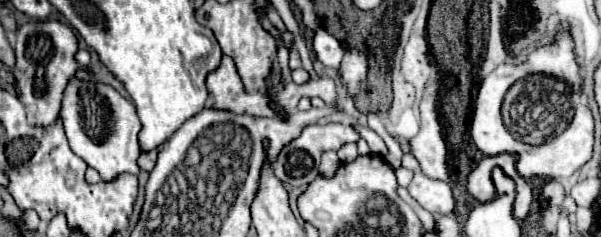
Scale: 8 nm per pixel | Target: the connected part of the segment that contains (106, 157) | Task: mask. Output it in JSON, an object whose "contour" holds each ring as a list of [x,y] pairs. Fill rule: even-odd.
{"contour":[[[73,76],[71,82],[67,82],[67,88],[63,92],[59,118],[63,122],[71,150],[77,156],[81,156],[87,162],[87,166],[95,168],[101,174],[103,182],[111,182],[119,174],[125,174],[125,172],[134,175],[141,172],[137,165],[137,158],[141,154],[139,144],[137,144],[137,134],[141,130],[141,122],[137,118],[135,104],[131,100],[123,98],[113,86],[97,82],[97,80],[81,80],[81,78]],[[101,112],[105,112],[105,116]],[[97,114],[99,114],[99,118],[103,116],[109,120],[109,128],[105,128],[105,138],[101,144],[95,142],[87,134],[87,118],[97,116]]]}

